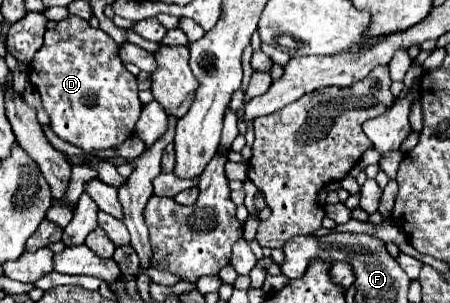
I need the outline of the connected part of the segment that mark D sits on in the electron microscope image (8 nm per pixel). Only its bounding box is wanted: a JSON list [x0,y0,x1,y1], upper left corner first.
[29,16,143,150]

